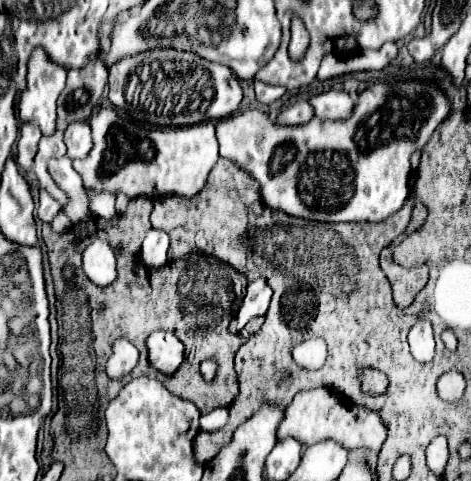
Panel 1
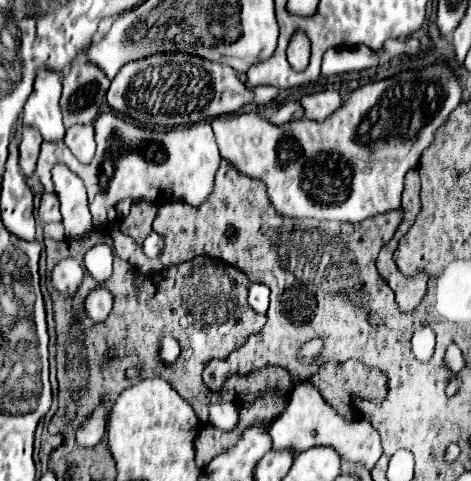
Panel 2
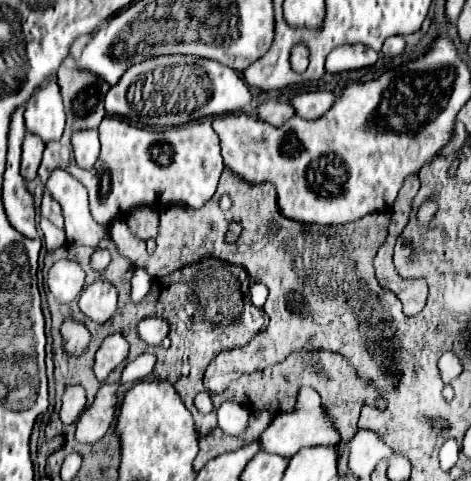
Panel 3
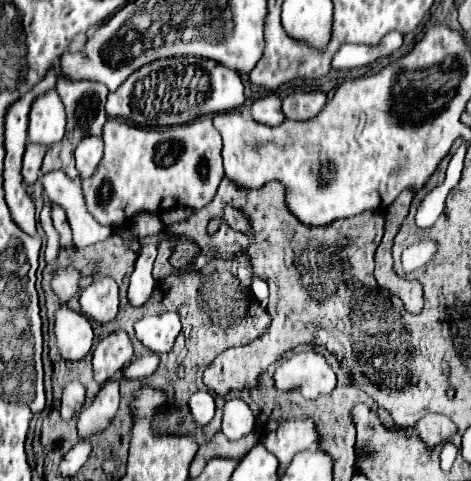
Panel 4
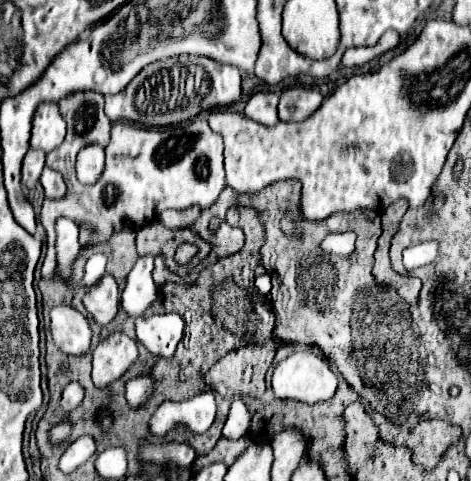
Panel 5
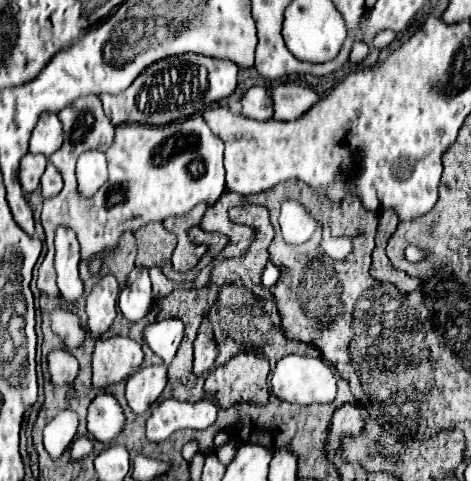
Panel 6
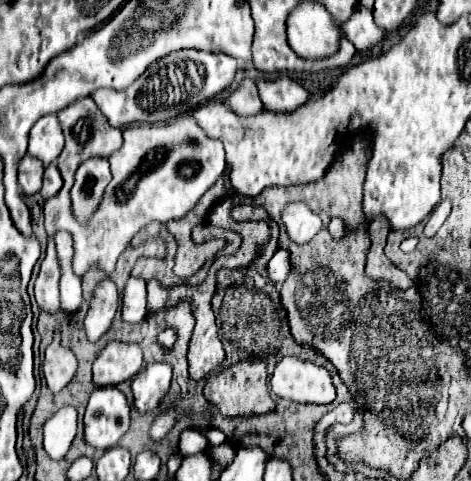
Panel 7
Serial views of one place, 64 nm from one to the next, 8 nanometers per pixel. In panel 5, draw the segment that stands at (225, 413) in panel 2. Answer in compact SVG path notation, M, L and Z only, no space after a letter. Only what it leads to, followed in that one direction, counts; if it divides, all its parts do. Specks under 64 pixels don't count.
M240 398L232 400L230 414L228 414L228 420L226 420L224 430L222 430L224 438L230 438L230 440L242 438L248 432L248 424L250 424L250 412L246 410L244 402Z

